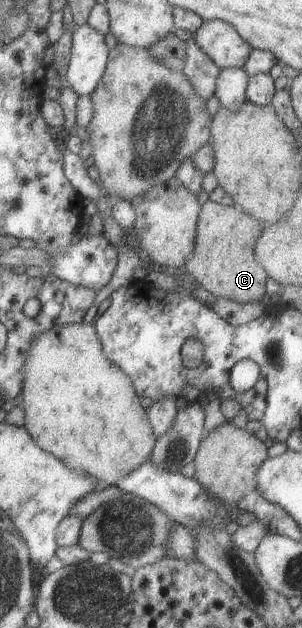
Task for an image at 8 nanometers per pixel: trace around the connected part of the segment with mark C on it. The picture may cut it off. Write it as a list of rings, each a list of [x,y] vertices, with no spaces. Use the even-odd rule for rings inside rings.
[[[207,200],[198,223],[195,255],[187,261],[184,271],[191,273],[194,282],[209,291],[211,296],[237,303],[259,301],[265,293],[265,281],[269,276],[254,255],[255,241],[263,227],[265,223],[239,213],[235,207],[223,207]]]

